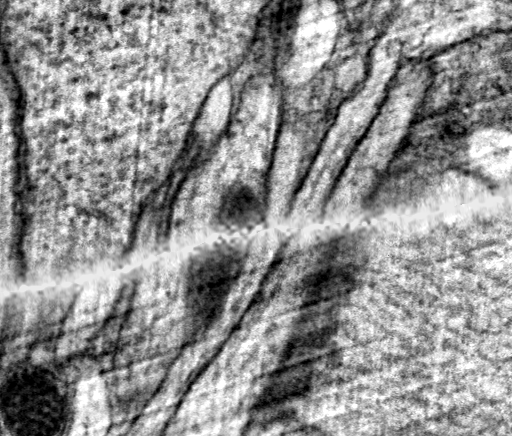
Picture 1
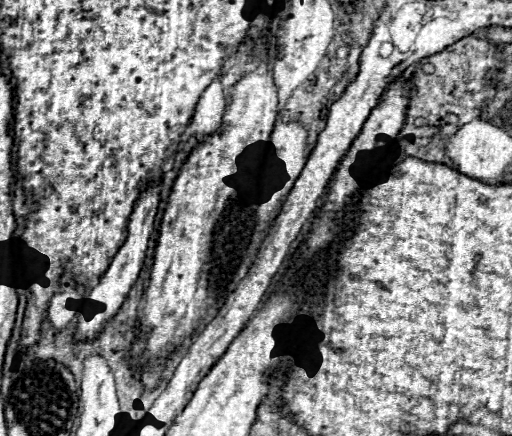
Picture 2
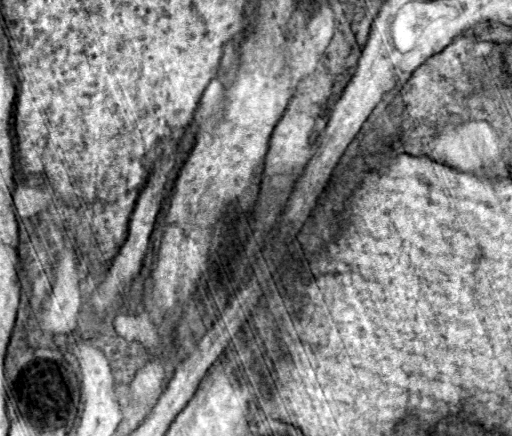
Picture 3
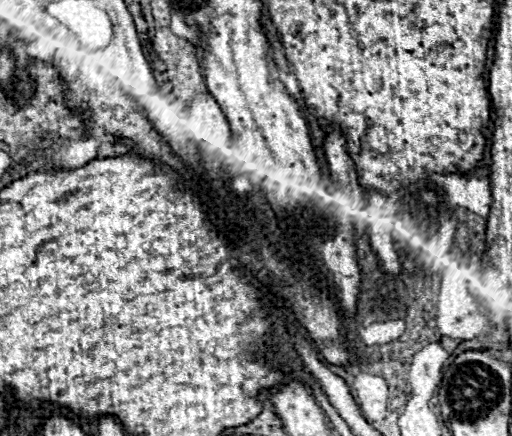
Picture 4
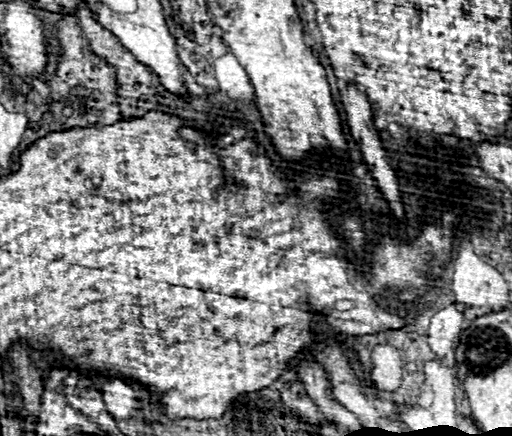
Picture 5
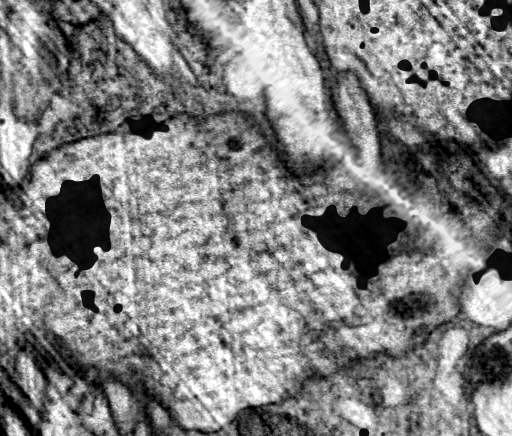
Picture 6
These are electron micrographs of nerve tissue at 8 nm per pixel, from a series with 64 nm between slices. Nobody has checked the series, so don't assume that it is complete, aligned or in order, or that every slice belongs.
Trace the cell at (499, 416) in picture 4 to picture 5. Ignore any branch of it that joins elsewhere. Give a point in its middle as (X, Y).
(491, 361)

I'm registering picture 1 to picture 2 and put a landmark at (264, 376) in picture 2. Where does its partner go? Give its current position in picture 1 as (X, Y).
(256, 377)

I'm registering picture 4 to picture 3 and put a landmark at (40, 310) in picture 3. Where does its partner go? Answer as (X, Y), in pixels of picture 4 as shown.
(479, 313)

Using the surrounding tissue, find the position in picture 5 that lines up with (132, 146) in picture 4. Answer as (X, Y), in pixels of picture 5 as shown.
(146, 112)

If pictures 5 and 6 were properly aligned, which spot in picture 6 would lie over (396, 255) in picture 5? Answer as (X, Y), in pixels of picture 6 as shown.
(405, 272)

